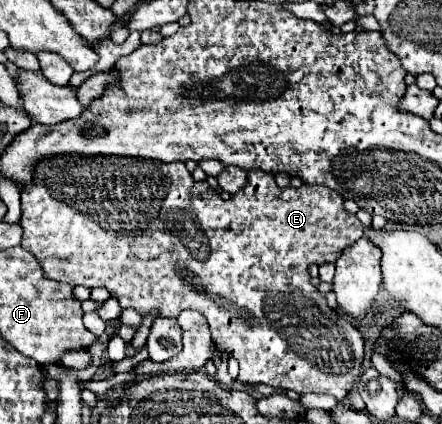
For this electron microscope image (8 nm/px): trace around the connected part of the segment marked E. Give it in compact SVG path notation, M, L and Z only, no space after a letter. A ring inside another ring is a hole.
M63 156L63 158L49 158L37 166L33 184L21 186L21 208L23 218L19 224L23 226L23 242L21 246L39 258L43 272L49 280L67 282L67 284L81 284L87 288L103 286L109 290L111 298L115 298L123 310L135 310L143 318L157 312L159 318L177 318L183 310L197 310L201 312L211 330L211 340L215 348L227 356L233 356L239 362L239 380L245 384L263 382L275 388L289 388L299 394L315 392L315 394L331 394L339 402L349 394L355 378L359 376L359 368L363 362L363 336L361 332L345 318L339 316L337 310L327 306L325 296L311 284L309 264L325 264L335 262L339 254L357 242L363 236L363 226L355 214L349 214L343 208L343 198L325 186L309 186L303 184L301 188L279 188L275 176L260 169L249 170L249 182L239 194L233 194L229 200L221 200L221 196L207 184L195 182L187 172L183 162L163 164L159 160L145 160L145 158L121 158L121 156Z

